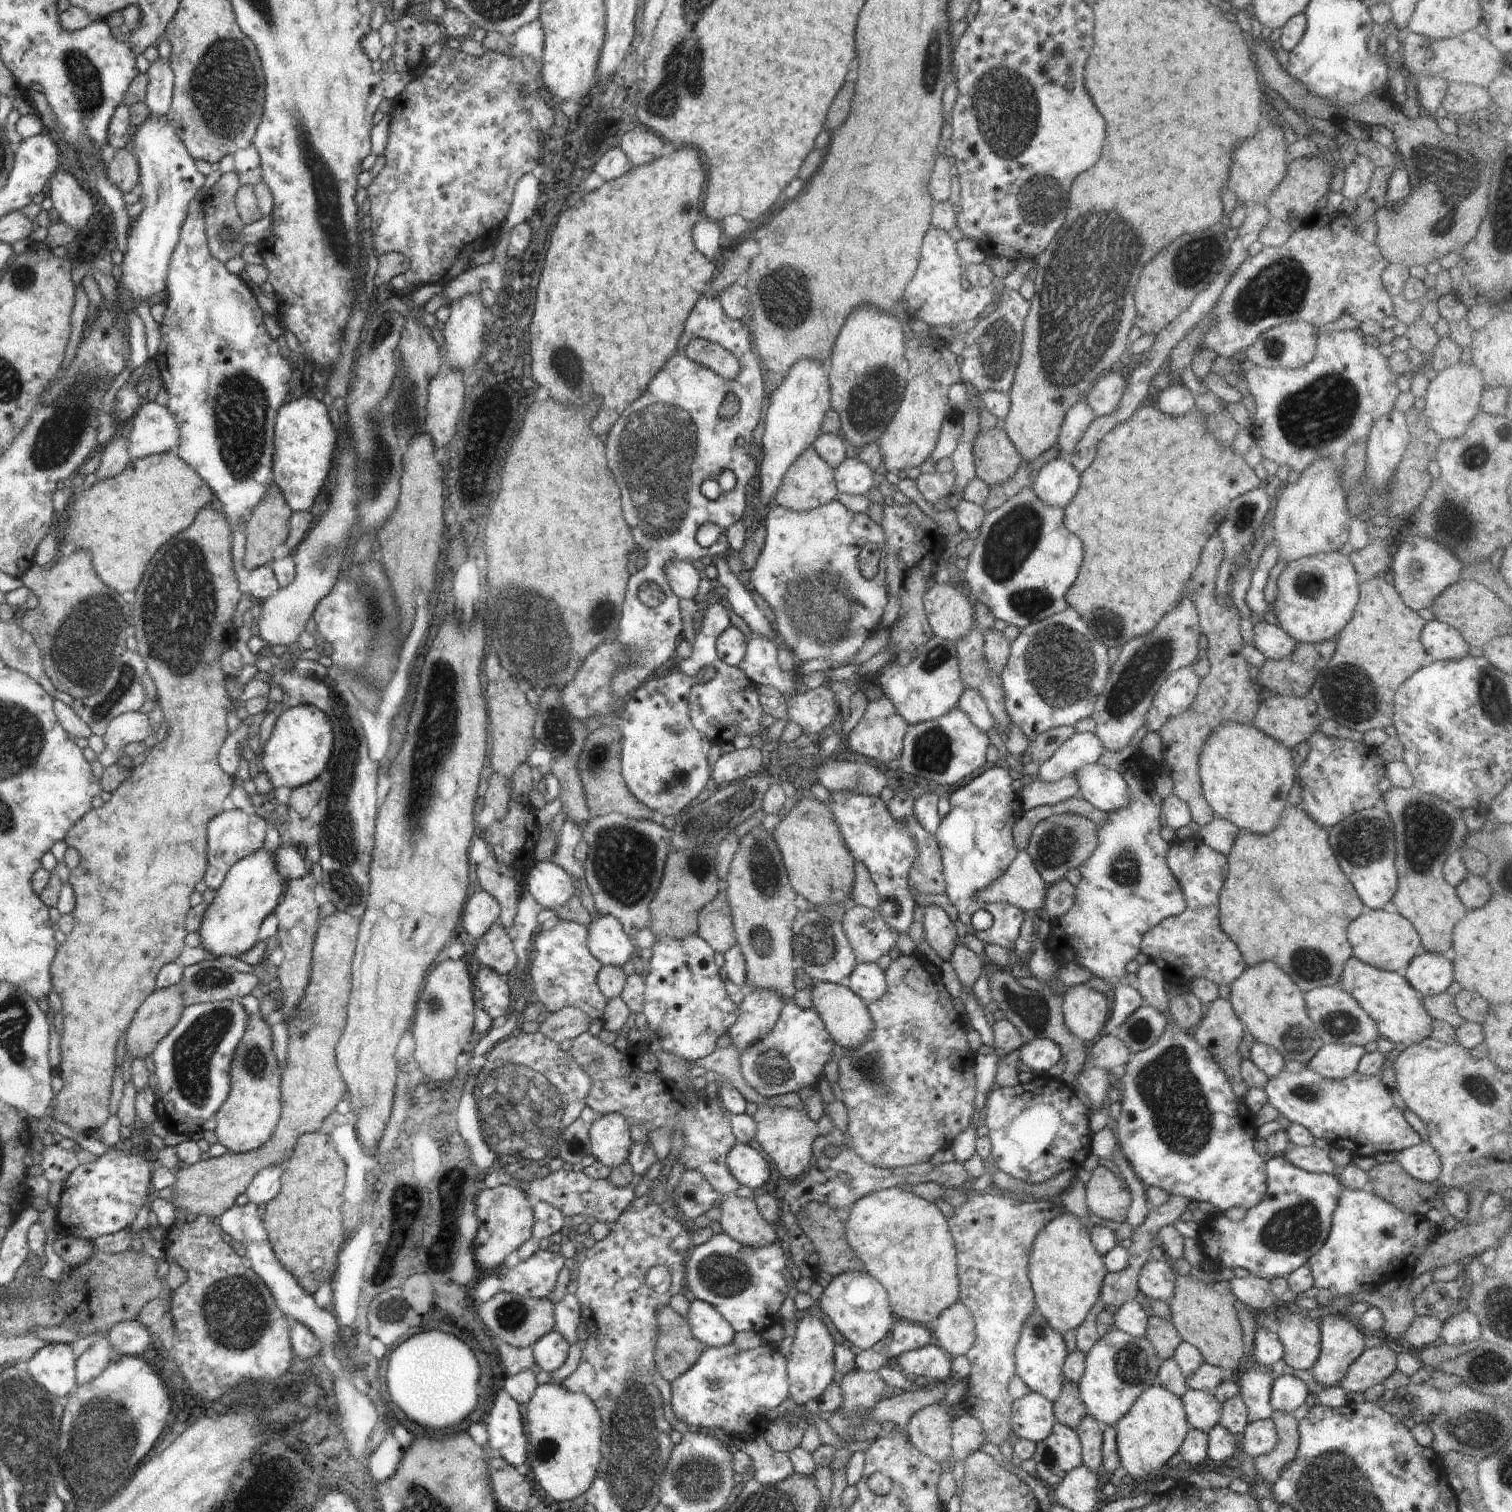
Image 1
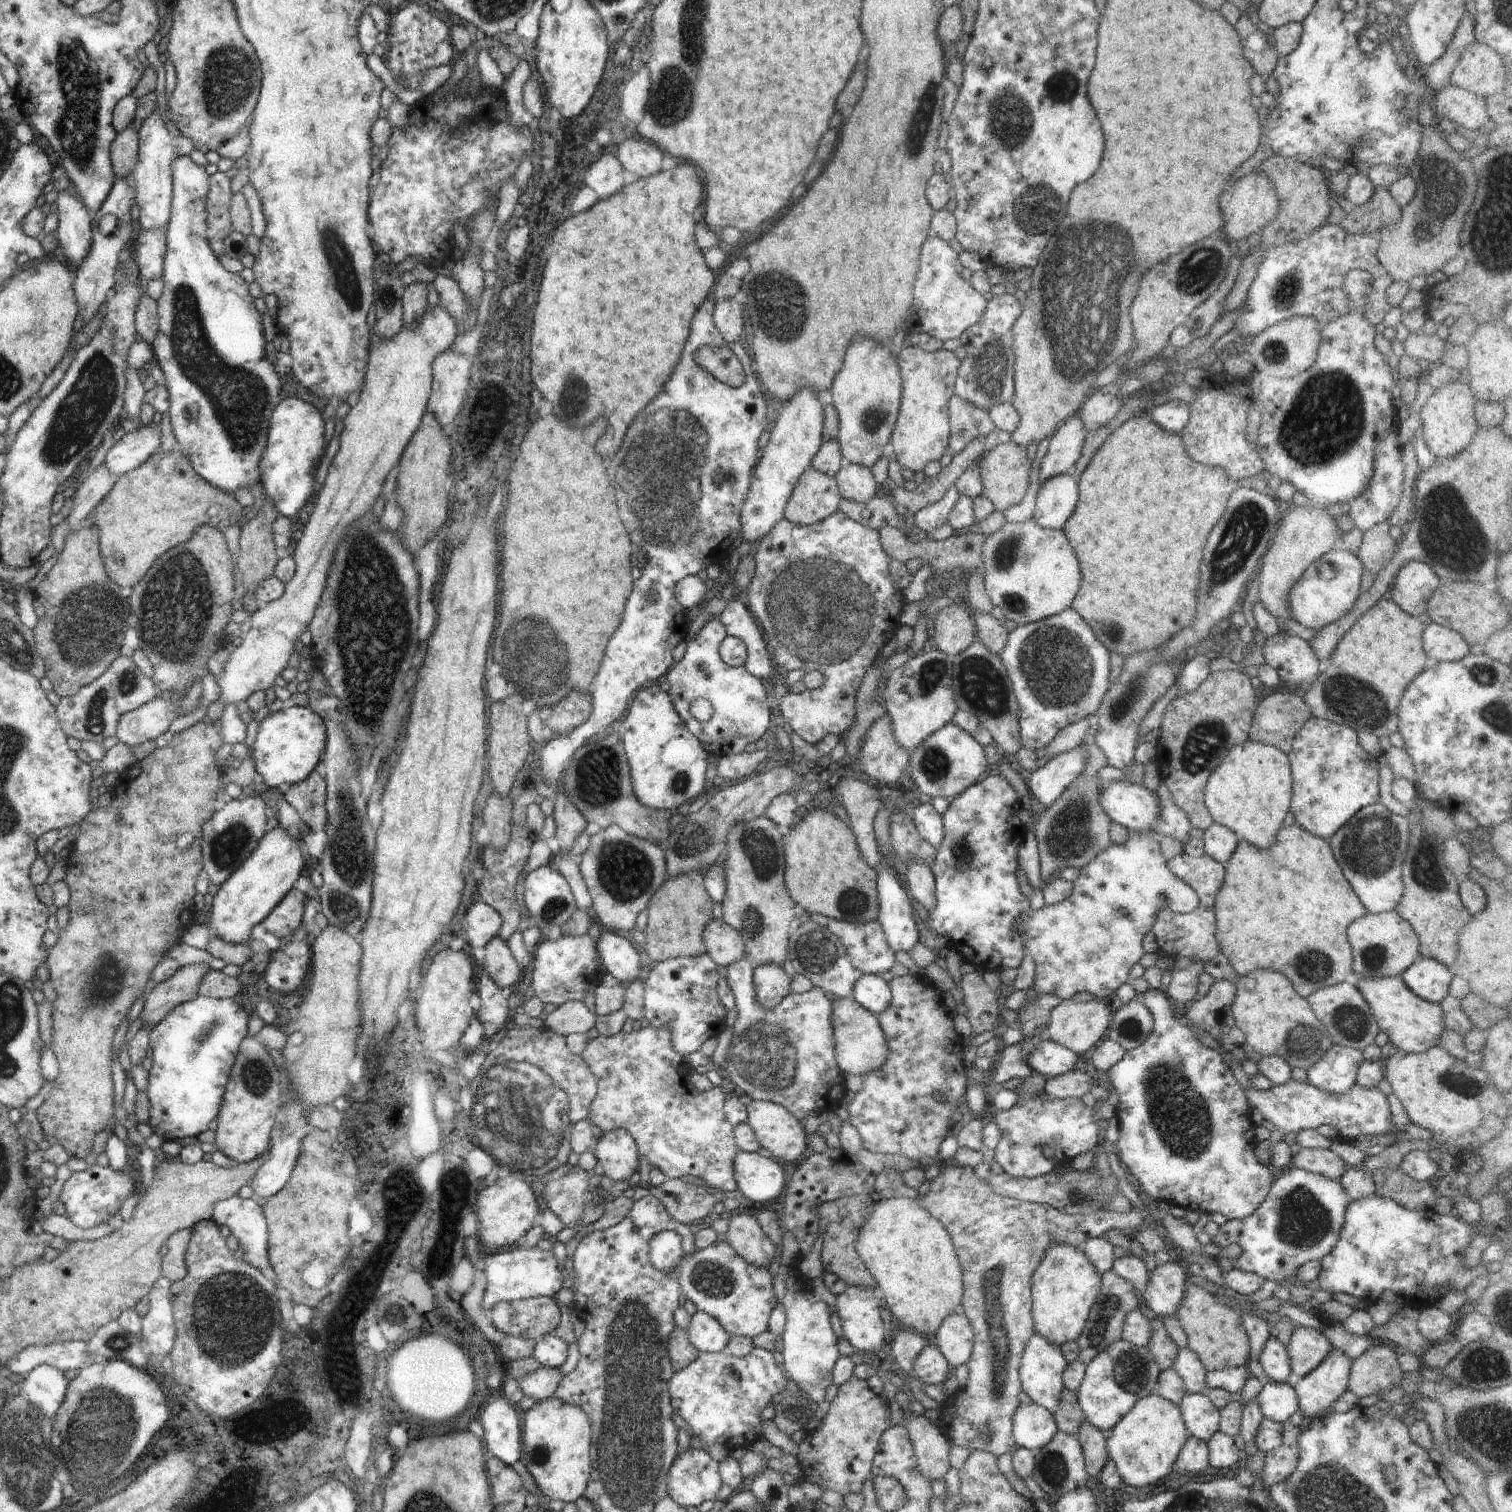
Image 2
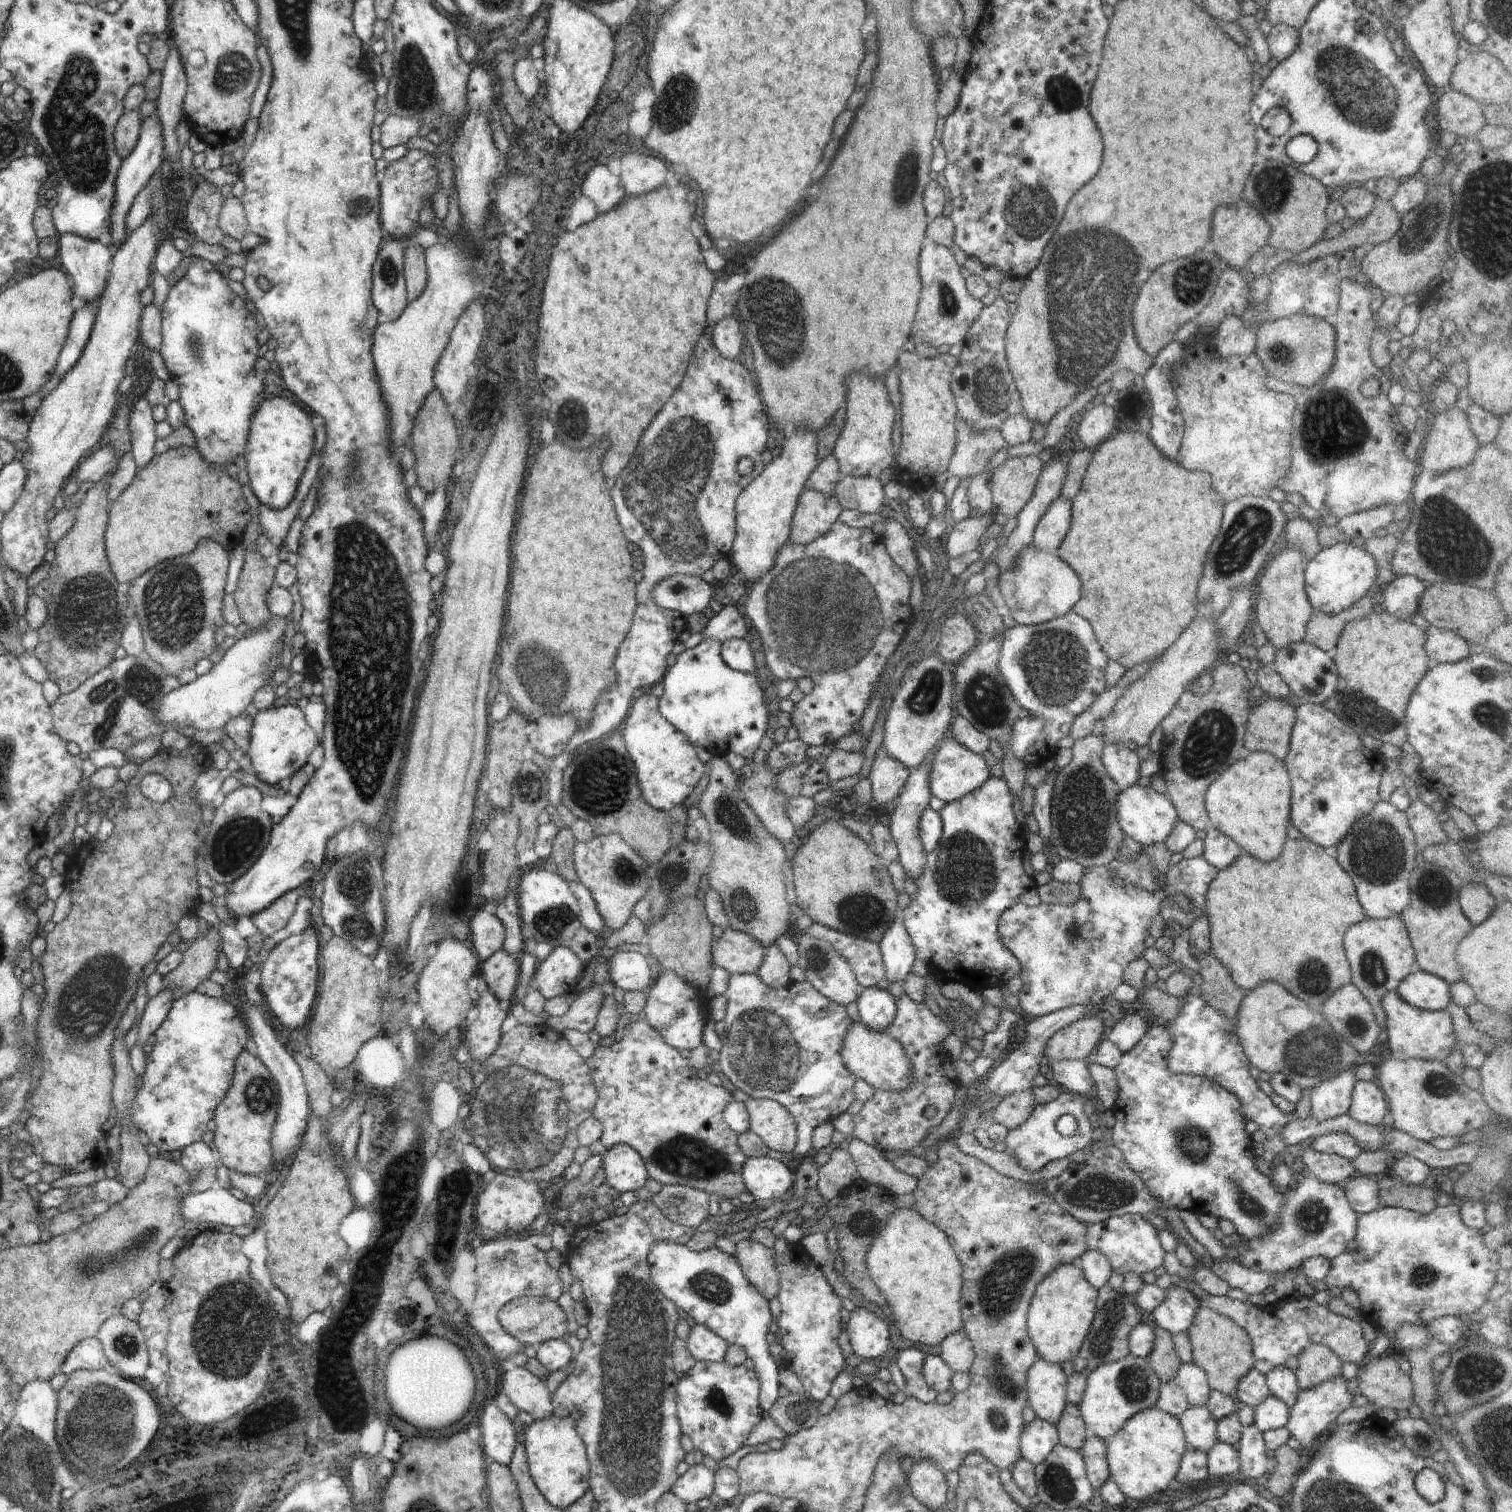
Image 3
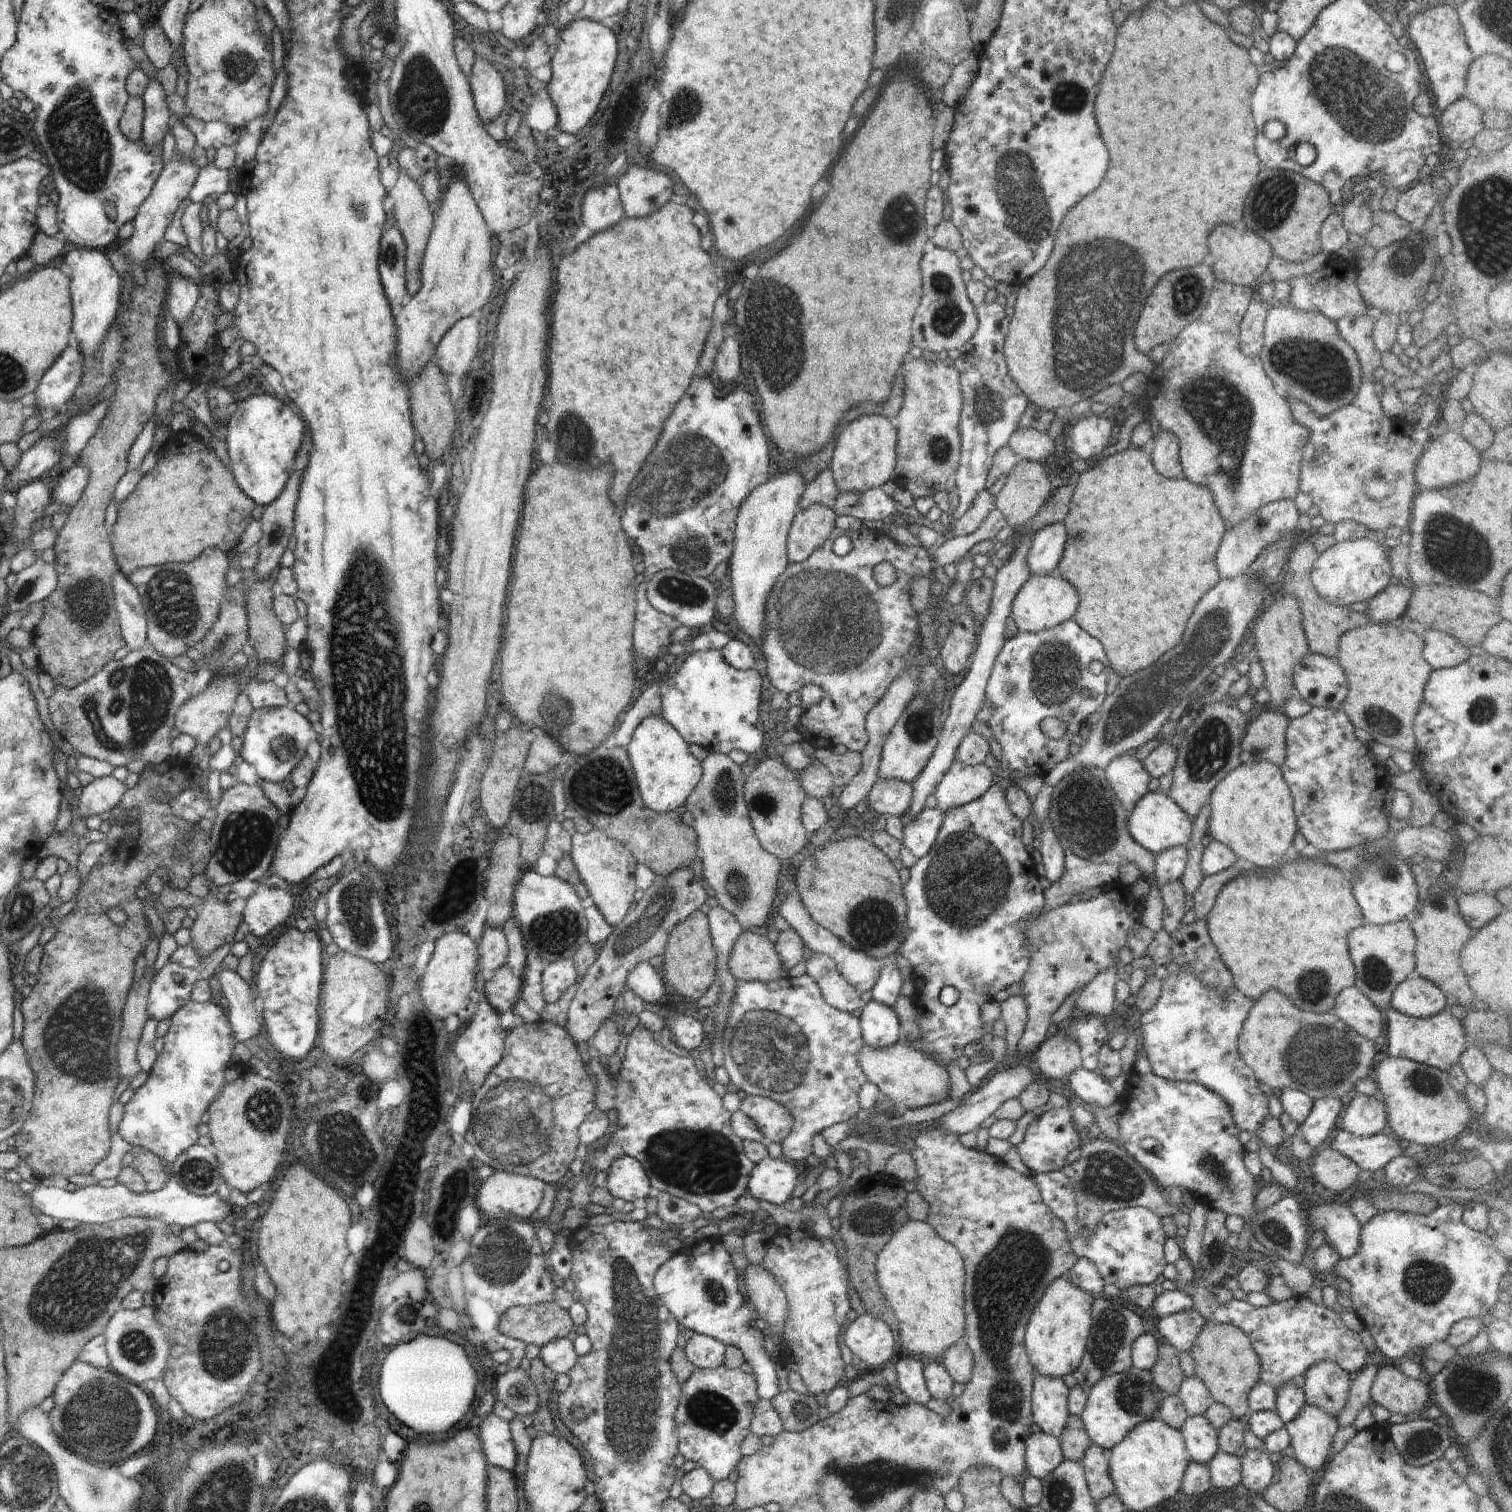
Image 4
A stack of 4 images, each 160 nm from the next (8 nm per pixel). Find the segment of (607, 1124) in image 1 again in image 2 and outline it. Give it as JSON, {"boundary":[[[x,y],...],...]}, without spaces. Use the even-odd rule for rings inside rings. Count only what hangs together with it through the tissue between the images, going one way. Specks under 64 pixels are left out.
{"boundary":[[[626,1129],[604,1132],[595,1144],[595,1157],[602,1174],[621,1181],[639,1170],[639,1148]]]}

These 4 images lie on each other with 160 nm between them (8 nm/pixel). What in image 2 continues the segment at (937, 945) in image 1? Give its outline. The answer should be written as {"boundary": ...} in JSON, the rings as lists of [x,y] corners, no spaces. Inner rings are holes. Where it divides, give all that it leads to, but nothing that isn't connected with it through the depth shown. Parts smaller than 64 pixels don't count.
{"boundary":[[[916,858],[906,866],[908,872],[905,874],[905,882],[908,883],[909,892],[930,913],[937,904],[931,869]]]}

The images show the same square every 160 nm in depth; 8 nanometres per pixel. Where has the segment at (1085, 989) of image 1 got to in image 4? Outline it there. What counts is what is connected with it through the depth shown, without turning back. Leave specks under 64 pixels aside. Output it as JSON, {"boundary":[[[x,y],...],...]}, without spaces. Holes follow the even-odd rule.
{"boundary":[[[1053,1029],[1053,1031],[1044,1039],[1039,1047],[1034,1052],[1034,1058],[1040,1066],[1040,1070],[1044,1076],[1048,1076],[1050,1083],[1066,1080],[1070,1073],[1073,1073],[1074,1069],[1082,1067],[1081,1048],[1070,1038],[1068,1035],[1064,1035],[1059,1030]]]}

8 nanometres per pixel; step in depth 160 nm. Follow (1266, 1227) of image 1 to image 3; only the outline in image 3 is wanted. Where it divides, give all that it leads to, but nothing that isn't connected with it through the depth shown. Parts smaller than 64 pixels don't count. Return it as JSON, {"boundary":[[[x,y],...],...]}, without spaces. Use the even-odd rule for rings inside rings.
{"boundary":[[[1298,1177],[1290,1188],[1283,1191],[1285,1205],[1282,1209],[1279,1225],[1273,1231],[1254,1238],[1242,1237],[1234,1245],[1239,1252],[1238,1261],[1242,1266],[1252,1269],[1254,1272],[1262,1271],[1272,1276],[1282,1275],[1286,1270],[1300,1268],[1305,1260],[1312,1257],[1326,1257],[1332,1260],[1353,1246],[1356,1238],[1358,1213],[1350,1206],[1342,1186],[1323,1183],[1316,1177]]]}

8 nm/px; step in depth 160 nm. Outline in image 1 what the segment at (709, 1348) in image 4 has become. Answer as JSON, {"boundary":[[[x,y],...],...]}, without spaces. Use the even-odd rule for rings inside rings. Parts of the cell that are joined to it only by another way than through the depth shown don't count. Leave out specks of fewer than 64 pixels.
{"boundary":[[[695,1299],[690,1304],[687,1320],[692,1336],[707,1348],[733,1343],[732,1326],[708,1302]]]}

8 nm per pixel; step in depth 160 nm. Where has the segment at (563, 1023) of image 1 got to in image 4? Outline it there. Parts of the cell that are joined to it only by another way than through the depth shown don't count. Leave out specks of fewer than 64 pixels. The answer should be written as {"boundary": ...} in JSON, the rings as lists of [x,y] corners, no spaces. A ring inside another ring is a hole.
{"boundary":[[[691,867],[674,869],[667,875],[656,875],[650,888],[644,891],[636,908],[628,911],[624,920],[613,928],[611,935],[598,948],[594,964],[588,968],[567,1013],[565,1029],[578,1045],[589,1042],[606,1020],[614,1015],[616,1000],[626,989],[627,976],[635,966],[654,956],[663,954],[672,927],[692,912],[702,907],[709,897],[709,890],[694,876]]]}

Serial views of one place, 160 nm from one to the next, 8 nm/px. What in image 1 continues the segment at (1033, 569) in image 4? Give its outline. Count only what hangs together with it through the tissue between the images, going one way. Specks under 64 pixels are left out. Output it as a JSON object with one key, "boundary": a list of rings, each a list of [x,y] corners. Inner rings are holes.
{"boundary":[[[1059,456],[1039,468],[1038,479],[1032,488],[1042,502],[1064,508],[1080,488],[1080,474],[1067,458]]]}

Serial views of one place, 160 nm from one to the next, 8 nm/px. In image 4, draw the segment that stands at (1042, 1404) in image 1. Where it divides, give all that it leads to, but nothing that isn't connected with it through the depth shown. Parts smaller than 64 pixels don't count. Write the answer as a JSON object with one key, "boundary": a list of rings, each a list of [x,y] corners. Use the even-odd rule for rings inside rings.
{"boundary":[[[1044,1431],[1032,1433],[1026,1441],[1026,1474],[1040,1480],[1046,1478],[1064,1460],[1061,1442],[1058,1437]]]}

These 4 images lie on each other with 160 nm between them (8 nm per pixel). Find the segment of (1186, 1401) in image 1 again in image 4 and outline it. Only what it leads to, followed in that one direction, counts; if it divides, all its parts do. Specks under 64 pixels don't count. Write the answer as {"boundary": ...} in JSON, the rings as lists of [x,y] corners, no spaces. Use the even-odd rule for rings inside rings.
{"boundary":[[[1205,1415],[1189,1416],[1180,1431],[1192,1461],[1206,1465],[1218,1452],[1218,1430]]]}

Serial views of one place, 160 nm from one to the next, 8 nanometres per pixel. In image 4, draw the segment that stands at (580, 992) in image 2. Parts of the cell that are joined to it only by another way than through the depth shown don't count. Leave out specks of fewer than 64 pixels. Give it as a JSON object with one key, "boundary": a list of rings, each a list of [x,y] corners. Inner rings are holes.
{"boundary":[[[559,958],[548,963],[548,966],[541,968],[541,975],[543,996],[547,1004],[557,1002],[576,983],[578,977],[574,961],[569,958]]]}

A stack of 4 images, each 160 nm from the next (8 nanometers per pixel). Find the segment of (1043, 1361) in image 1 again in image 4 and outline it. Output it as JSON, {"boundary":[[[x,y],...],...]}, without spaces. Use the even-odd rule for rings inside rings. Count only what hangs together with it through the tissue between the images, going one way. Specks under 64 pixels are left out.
{"boundary":[[[1035,1373],[1033,1377],[1033,1422],[1046,1434],[1059,1438],[1070,1416],[1067,1409],[1069,1388],[1060,1377],[1047,1377],[1040,1373]]]}

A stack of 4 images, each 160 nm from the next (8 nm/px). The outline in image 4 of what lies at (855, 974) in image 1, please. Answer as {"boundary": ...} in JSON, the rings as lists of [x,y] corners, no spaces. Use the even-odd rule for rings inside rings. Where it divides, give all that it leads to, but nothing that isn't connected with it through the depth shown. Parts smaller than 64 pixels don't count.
{"boundary":[[[871,999],[866,1003],[859,1021],[864,1044],[874,1050],[882,1050],[902,1042],[903,1031],[897,1013],[881,1002]]]}

